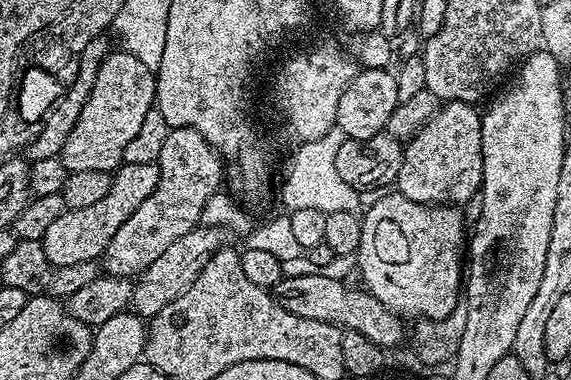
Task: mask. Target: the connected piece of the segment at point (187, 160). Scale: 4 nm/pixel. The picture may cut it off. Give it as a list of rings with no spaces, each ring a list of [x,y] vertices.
[[[171,129],[161,147],[158,159],[159,178],[153,195],[121,223],[117,235],[109,239],[109,247],[101,258],[101,269],[108,277],[138,278],[181,235],[200,228],[202,212],[210,196],[220,192],[225,162],[215,148],[197,131]]]

